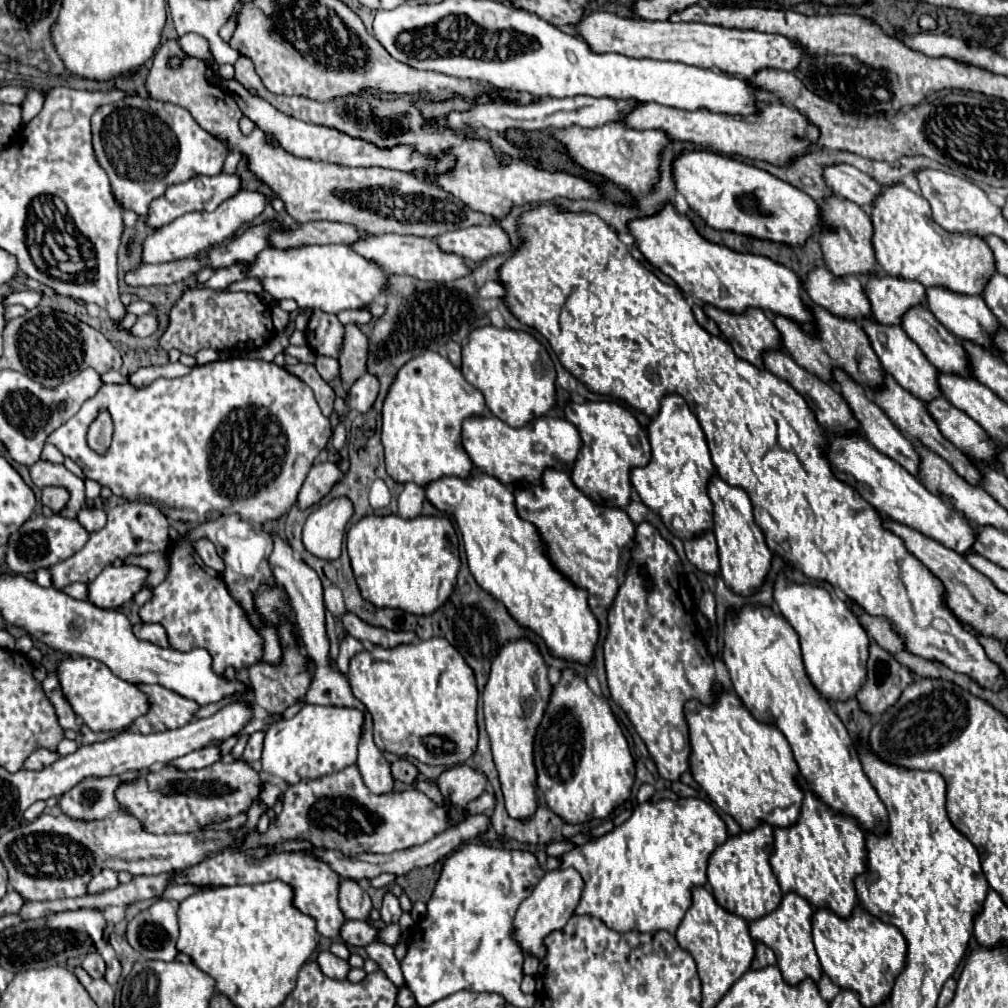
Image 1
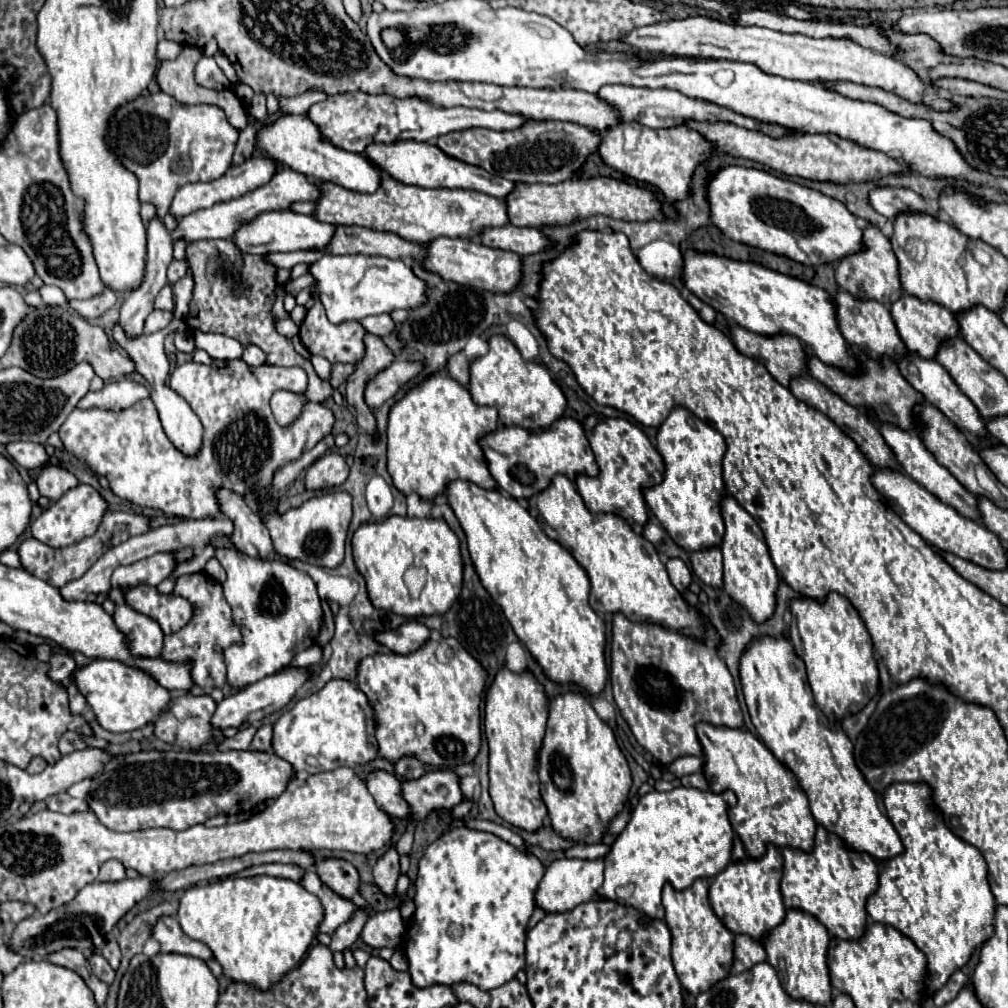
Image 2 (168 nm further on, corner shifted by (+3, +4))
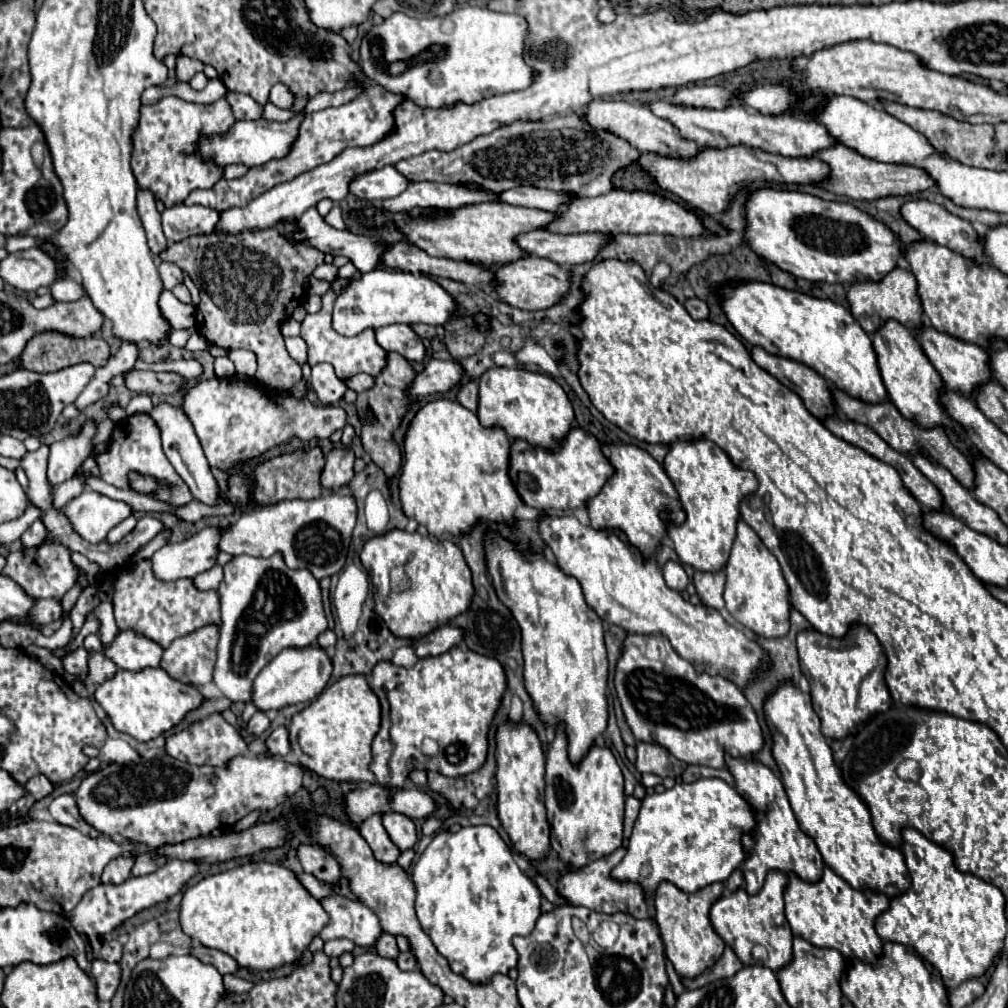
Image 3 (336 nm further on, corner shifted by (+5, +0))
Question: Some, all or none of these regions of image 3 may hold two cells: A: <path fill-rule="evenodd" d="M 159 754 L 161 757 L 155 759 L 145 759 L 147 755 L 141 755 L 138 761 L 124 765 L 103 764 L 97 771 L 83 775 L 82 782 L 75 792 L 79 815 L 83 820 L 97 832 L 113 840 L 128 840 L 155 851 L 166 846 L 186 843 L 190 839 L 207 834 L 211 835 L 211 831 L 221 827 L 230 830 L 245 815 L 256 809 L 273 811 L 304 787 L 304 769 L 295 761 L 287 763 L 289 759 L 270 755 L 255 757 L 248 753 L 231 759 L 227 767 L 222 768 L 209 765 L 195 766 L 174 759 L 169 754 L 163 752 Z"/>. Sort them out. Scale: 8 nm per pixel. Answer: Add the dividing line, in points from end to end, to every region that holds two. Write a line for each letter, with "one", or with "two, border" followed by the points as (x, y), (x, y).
A: one

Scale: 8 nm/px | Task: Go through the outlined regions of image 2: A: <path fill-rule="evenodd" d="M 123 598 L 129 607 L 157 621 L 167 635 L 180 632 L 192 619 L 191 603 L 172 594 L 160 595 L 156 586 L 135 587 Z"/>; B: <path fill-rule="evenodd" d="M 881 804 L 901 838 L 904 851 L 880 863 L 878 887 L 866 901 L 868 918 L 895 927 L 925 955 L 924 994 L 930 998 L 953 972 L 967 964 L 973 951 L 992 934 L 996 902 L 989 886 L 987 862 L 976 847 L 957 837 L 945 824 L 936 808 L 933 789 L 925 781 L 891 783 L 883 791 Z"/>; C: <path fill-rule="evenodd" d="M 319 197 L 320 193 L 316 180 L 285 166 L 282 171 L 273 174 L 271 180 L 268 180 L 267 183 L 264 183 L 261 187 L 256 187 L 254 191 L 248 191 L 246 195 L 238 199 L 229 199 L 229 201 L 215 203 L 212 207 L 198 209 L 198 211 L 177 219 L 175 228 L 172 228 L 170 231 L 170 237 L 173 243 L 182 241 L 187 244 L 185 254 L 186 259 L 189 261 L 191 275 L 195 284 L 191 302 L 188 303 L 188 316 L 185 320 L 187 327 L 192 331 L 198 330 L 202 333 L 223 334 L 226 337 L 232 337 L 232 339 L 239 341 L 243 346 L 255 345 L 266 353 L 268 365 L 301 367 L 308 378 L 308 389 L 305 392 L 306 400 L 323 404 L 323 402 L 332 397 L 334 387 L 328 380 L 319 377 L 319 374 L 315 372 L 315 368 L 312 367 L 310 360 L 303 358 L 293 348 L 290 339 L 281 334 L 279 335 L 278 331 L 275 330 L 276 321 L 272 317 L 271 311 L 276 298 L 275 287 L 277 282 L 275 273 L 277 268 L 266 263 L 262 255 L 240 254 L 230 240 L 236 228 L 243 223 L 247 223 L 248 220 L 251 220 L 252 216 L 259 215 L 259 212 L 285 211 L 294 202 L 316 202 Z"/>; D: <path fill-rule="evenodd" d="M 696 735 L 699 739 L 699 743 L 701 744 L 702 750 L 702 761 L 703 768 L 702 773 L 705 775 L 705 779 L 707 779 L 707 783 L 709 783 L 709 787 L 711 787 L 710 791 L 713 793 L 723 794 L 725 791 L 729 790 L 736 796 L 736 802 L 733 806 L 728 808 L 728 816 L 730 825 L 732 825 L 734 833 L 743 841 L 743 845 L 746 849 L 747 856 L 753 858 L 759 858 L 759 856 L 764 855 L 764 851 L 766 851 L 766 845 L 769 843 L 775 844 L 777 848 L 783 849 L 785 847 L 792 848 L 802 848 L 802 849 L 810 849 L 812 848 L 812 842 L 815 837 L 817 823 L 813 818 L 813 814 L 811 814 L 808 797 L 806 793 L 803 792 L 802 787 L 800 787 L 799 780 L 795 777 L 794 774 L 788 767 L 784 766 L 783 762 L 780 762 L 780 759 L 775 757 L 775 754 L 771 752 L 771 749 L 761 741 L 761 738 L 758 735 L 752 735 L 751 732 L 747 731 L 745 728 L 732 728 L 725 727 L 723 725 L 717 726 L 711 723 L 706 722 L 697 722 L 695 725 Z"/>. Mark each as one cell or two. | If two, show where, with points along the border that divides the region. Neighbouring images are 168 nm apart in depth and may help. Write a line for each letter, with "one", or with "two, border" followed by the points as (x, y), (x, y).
A: one
B: one
C: two, border (229, 240), (227, 238), (206, 239), (191, 242), (187, 245)
D: one

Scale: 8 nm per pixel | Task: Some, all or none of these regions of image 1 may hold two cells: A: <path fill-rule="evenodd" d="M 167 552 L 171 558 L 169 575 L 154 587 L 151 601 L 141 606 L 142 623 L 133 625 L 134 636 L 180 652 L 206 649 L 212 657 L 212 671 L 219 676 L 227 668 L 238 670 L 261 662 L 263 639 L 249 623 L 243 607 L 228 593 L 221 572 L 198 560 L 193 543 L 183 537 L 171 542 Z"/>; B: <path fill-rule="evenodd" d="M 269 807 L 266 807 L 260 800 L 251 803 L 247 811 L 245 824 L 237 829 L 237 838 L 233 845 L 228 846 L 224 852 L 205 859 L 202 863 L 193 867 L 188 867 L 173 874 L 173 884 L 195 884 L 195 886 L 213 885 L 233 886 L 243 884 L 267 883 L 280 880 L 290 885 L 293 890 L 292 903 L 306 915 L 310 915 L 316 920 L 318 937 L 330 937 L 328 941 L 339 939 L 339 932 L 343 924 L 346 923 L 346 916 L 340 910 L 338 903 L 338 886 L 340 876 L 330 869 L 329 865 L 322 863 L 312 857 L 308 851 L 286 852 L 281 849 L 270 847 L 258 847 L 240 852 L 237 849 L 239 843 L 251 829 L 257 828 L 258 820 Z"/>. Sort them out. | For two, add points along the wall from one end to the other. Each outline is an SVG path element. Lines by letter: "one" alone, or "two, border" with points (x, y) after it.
A: two, border (142, 622), (158, 623), (165, 631), (169, 645)
B: one

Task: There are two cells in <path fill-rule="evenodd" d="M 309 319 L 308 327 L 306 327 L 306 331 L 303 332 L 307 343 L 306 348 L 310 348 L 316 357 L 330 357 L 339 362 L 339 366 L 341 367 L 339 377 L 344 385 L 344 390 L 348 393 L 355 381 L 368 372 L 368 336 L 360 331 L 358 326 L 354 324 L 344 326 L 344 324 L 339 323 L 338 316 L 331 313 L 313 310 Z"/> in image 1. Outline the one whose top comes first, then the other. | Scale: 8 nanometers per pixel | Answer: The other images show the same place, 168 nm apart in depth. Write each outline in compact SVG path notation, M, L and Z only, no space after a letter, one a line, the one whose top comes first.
M313 310L309 316L308 327L304 331L306 348L310 348L315 356L339 359L342 352L345 326L339 323L337 315Z
M354 324L345 325L342 352L337 361L341 367L339 377L347 393L355 381L368 372L368 348L368 336Z

